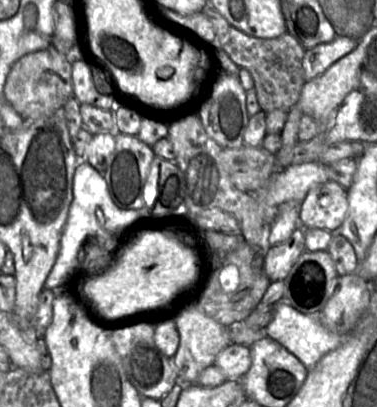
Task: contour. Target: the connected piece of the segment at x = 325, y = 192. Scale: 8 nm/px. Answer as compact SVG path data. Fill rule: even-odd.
M334 180L313 188L300 203L299 225L336 232L346 217L348 190Z

